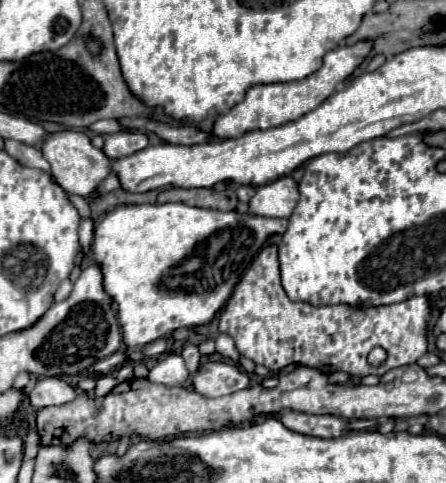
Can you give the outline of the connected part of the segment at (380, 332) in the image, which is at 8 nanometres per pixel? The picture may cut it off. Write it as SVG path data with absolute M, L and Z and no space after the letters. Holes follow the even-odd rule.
M266 245L222 309L218 329L232 335L242 357L252 359L256 365L266 365L274 373L294 363L314 367L326 375L346 371L354 377L366 377L372 373L384 375L394 367L416 363L416 359L422 357L428 347L428 319L428 297L410 297L402 303L368 309L354 309L348 305L314 307L308 303L292 303L280 285L276 245ZM374 347L382 347L388 353L386 361L378 367L372 367L366 361L366 355Z

